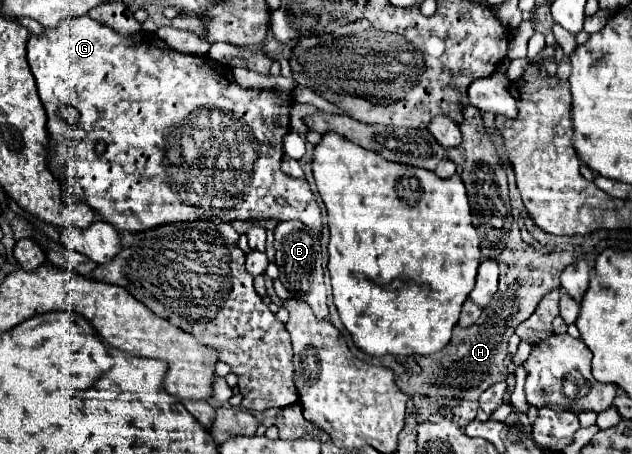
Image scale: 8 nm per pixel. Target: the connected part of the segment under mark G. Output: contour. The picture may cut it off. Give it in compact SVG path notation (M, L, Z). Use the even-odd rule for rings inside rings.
M66 18L58 24L54 30L44 30L44 34L30 34L28 38L28 64L36 78L40 100L48 114L48 132L52 138L52 156L50 156L50 168L62 182L62 202L64 206L76 206L80 202L86 202L104 222L112 224L120 234L126 230L130 234L152 230L156 226L174 224L174 222L192 222L192 220L210 220L210 222L234 222L234 220L300 220L304 226L310 226L316 234L322 232L322 214L320 206L314 200L314 194L306 180L286 176L280 170L280 162L284 156L282 140L290 132L290 108L294 104L292 94L284 94L278 90L246 90L238 86L232 78L232 72L228 72L226 66L220 62L212 62L208 56L192 56L182 54L166 46L156 34L152 32L136 32L130 36L124 36L102 26L100 22L92 18ZM60 106L72 106L78 110L80 118L76 122L64 122L56 112ZM98 142L104 142L106 148L98 150Z

